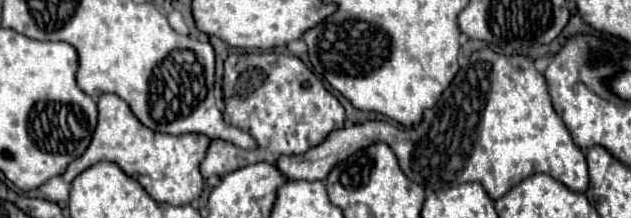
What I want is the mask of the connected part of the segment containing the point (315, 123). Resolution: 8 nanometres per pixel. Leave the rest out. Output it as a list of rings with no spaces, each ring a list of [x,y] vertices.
[[[274,52],[230,54],[224,62],[224,120],[244,132],[250,132],[258,142],[258,150],[248,152],[226,140],[220,140],[220,138],[212,140],[206,150],[206,158],[200,164],[202,176],[206,180],[212,174],[222,176],[222,174],[238,170],[242,166],[254,164],[254,162],[272,162],[274,164],[282,154],[304,154],[308,148],[320,144],[328,136],[328,132],[344,126],[344,108],[322,86],[322,82],[306,68],[306,64],[304,64],[304,76],[302,76],[302,60],[296,56],[274,54]]]

